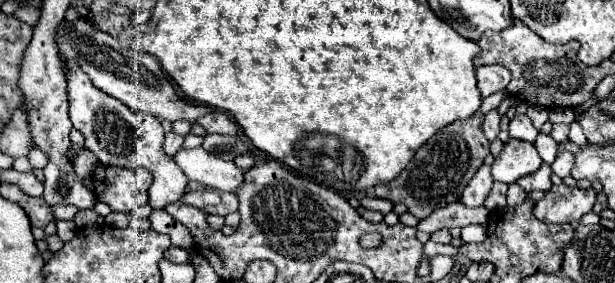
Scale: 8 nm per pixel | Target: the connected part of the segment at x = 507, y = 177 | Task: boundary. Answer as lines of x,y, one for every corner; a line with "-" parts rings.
508,140
492,164
492,176
496,182
514,184
522,176
536,172
540,164
542,160
532,144
526,144
524,140

